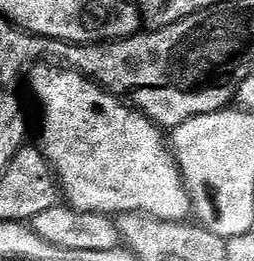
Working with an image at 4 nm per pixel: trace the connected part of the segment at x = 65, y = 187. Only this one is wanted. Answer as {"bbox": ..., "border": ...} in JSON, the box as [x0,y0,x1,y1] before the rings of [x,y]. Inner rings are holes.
{"bbox":[39,68,193,222],"border":[[[70,68],[59,69],[63,70],[49,75],[39,90],[39,102],[43,105],[41,149],[51,163],[69,205],[74,210],[94,214],[148,214],[166,222],[190,219],[193,214],[191,193],[183,183],[183,173],[179,170],[174,153],[168,149],[169,142],[164,131],[134,105],[100,86],[86,74]]]}

